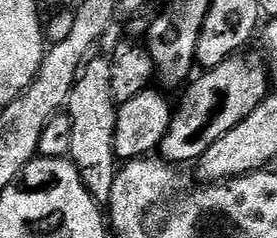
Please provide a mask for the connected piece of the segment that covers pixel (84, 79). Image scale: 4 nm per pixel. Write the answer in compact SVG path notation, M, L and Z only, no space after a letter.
M105 57L94 58L81 69L67 100L66 113L72 120L72 144L68 156L80 172L90 195L100 204L106 204L111 198L118 171L118 158L114 153L117 107L111 92L110 61Z

